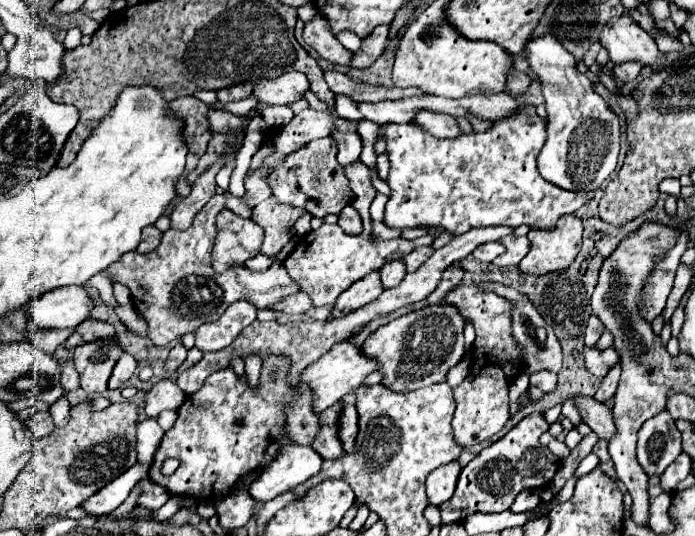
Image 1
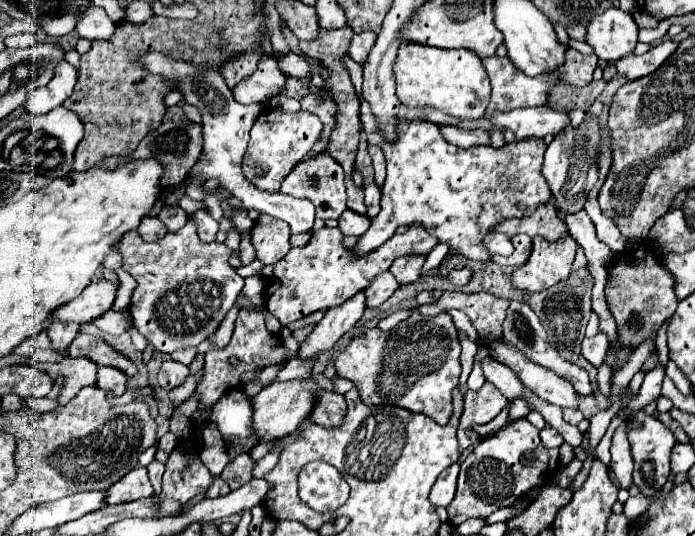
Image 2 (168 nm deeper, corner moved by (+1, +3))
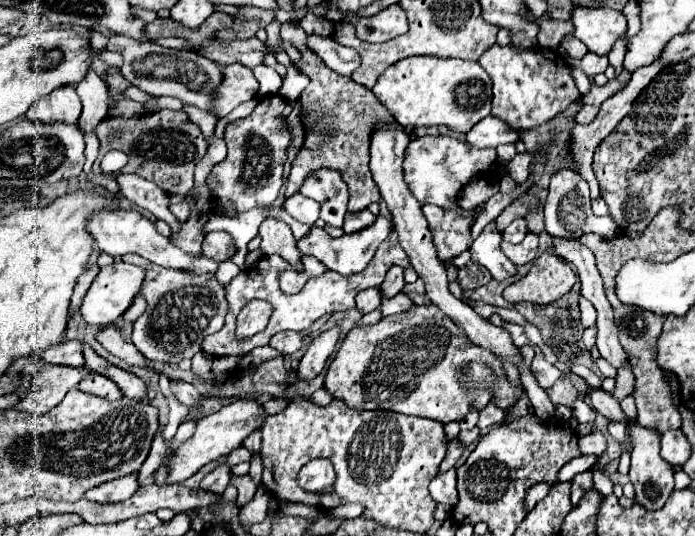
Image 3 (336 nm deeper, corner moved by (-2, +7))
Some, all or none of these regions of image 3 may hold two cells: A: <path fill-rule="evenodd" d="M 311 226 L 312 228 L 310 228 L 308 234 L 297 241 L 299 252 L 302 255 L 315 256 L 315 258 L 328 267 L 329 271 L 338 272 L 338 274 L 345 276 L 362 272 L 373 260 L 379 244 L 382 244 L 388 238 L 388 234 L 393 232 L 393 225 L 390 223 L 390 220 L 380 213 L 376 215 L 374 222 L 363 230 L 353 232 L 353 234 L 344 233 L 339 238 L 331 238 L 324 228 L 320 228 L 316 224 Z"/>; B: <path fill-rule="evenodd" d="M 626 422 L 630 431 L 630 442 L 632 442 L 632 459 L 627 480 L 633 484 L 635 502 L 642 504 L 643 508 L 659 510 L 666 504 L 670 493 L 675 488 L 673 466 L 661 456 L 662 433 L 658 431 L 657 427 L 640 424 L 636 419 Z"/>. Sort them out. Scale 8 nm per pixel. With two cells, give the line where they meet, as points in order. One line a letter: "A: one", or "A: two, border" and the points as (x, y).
A: one
B: one

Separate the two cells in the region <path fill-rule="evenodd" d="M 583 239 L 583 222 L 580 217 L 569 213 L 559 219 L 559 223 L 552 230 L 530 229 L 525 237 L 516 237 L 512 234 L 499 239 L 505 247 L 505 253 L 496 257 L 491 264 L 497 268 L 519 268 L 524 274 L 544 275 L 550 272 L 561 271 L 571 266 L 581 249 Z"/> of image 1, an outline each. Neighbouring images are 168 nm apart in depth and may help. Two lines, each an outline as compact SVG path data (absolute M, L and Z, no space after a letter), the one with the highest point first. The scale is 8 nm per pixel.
M569 213L552 230L530 229L530 250L516 266L524 274L544 275L571 266L581 249L583 222Z
M505 235L499 239L499 242L504 245L505 253L491 261L491 264L495 264L497 268L515 268L530 250L530 240L527 236Z

